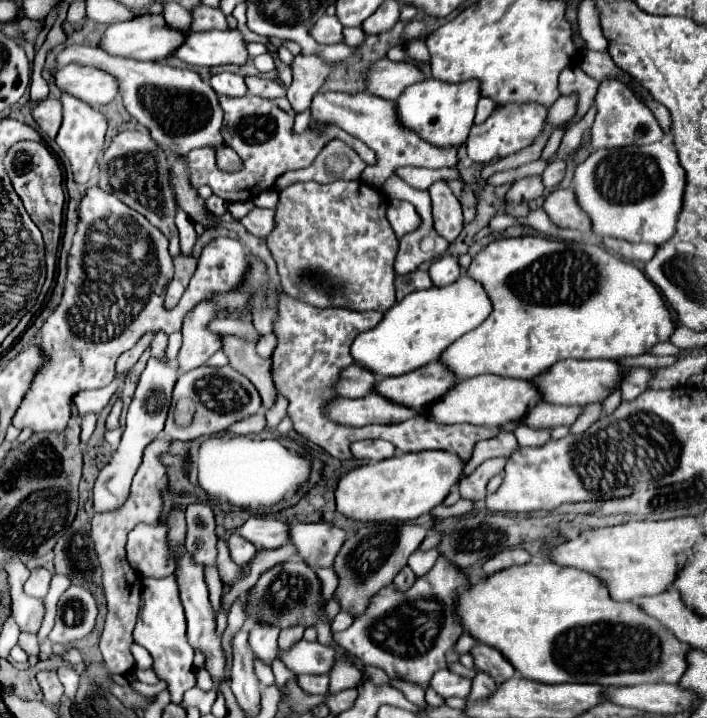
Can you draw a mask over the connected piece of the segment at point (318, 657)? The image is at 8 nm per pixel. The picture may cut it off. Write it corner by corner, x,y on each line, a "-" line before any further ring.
300,640
290,650
278,650
276,660
284,662
296,676
300,674
328,674
334,664
334,648
320,642

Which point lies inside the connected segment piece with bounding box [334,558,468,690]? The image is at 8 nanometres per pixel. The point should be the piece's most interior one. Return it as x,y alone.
408,635

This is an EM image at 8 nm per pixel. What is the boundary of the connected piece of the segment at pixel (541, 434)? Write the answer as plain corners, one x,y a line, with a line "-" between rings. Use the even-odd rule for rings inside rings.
520,424
516,430
516,440
520,446
540,446
550,440
550,430
546,428
530,428
526,424

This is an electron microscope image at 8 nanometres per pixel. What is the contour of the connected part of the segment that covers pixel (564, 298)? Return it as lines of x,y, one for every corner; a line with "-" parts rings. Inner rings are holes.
522,236
522,238
504,238
504,240
496,240
490,242
486,248
482,248
472,264
466,270
466,276
470,276
472,280
476,280
478,284
482,284
482,288
486,290
486,294
490,296
492,302
492,312
490,316
472,332
468,332
466,336
460,336
454,344
450,344
446,348
446,352
442,352
442,356
438,360
442,360
442,364
446,364
456,380
462,378
472,378
478,374
498,374
498,376
506,376
506,378
518,378
518,380
532,380
534,376
542,374
544,370
548,370
552,364
566,360
566,358
576,358
576,360
610,360
610,358
618,358
618,356
636,356
636,354
644,354
646,348
654,346
656,342
666,342
674,330
674,322
670,318
670,312
658,292
658,288
632,264
626,262
614,254
608,254
606,248
592,244
592,242
564,242
564,240
548,240
542,236

